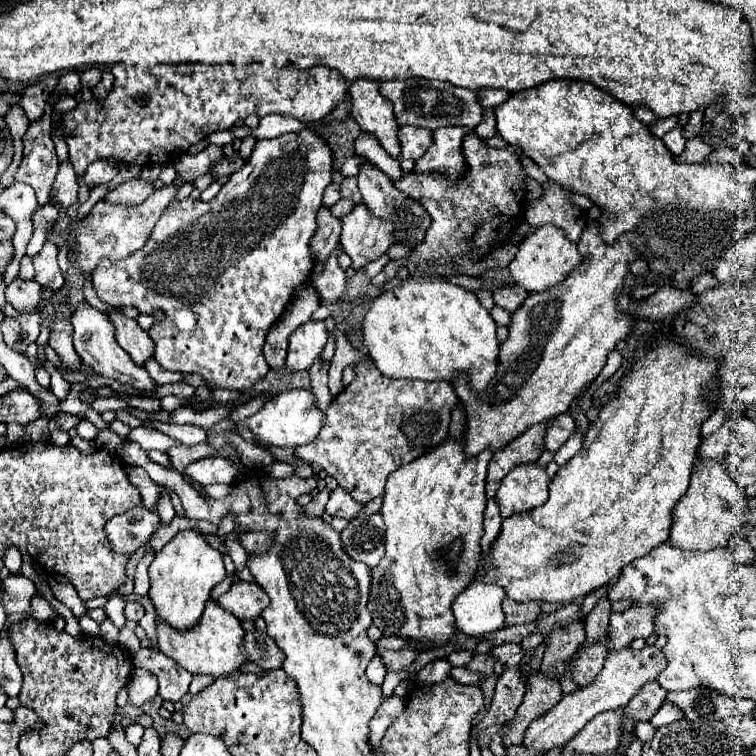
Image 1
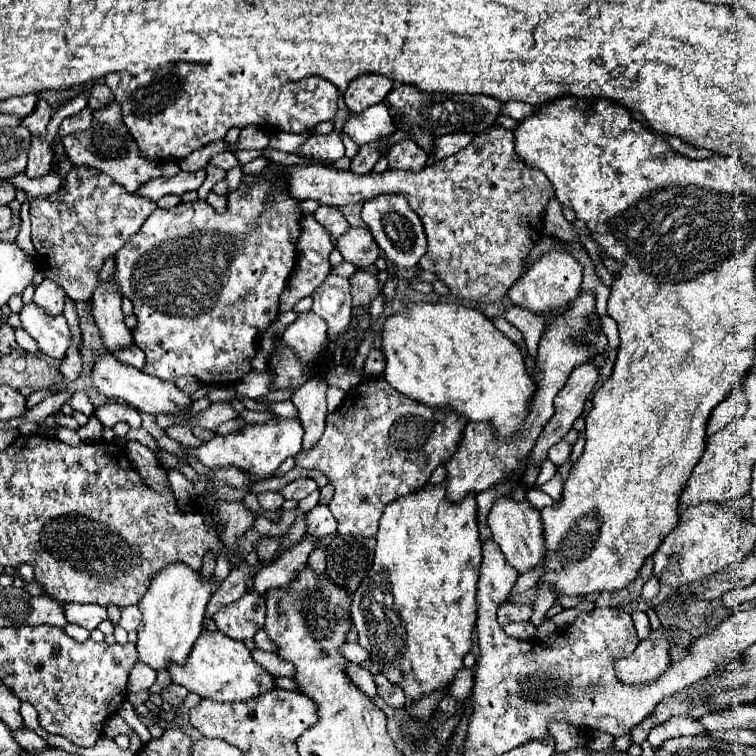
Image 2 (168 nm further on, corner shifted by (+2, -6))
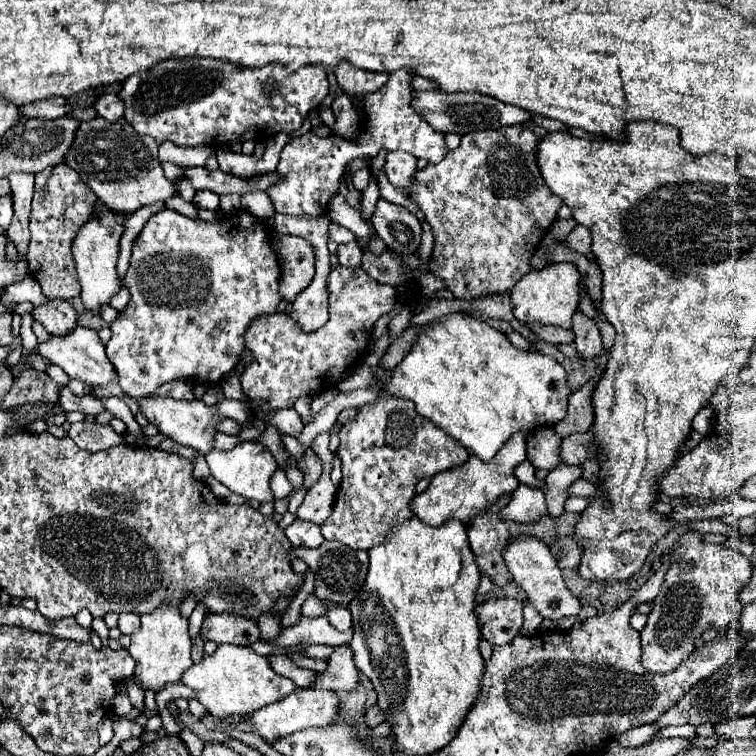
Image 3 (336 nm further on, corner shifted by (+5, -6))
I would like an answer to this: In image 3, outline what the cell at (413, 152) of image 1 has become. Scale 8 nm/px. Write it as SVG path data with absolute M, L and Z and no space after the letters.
M391 151L387 155L387 163L385 163L385 173L389 177L389 181L401 189L407 191L413 173L417 171L417 159L405 151Z

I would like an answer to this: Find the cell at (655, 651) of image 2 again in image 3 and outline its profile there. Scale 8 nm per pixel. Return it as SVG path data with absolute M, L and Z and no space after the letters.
M687 531L681 539L671 547L669 553L669 569L665 573L665 581L661 585L659 595L653 599L651 613L647 625L641 629L641 665L651 673L669 673L673 671L683 659L687 659L693 651L693 641L701 639L703 631L709 627L721 629L741 617L743 605L739 601L739 591L749 583L753 565L751 561L733 549L727 549L719 543L703 541L699 531Z

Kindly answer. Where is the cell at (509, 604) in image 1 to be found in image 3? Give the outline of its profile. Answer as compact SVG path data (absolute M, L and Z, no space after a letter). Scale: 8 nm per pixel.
M489 599L475 609L483 621L483 637L491 645L505 645L519 635L523 603L517 599Z

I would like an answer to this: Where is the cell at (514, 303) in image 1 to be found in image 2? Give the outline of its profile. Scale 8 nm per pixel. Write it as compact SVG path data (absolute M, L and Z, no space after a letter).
M512 305L512 307L504 313L504 319L508 319L516 329L522 331L522 335L524 335L524 339L526 339L528 355L530 355L530 357L536 357L538 341L540 341L540 337L542 337L542 335L546 333L546 329L548 329L546 317L544 317L544 315L530 313L530 311L522 309L522 307Z

